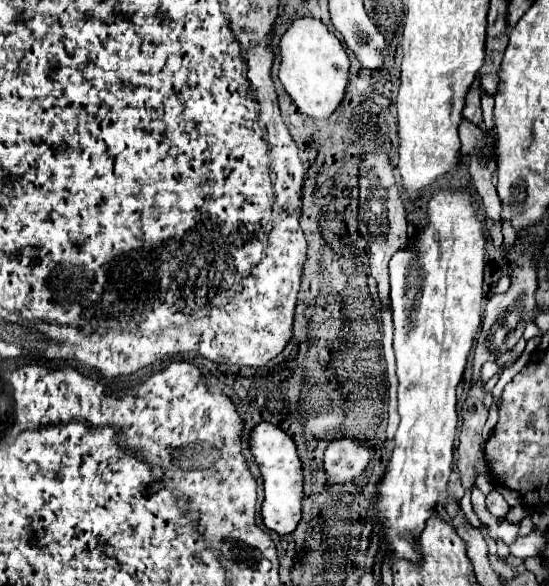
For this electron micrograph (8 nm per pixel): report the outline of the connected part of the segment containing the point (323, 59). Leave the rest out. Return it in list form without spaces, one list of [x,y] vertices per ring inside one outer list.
[[[313,17],[293,21],[281,37],[281,67],[279,79],[295,105],[313,119],[327,119],[345,99],[349,85],[349,57],[341,41]]]

